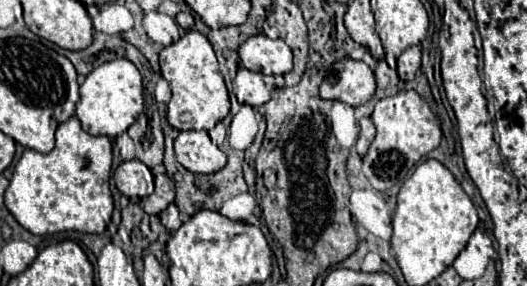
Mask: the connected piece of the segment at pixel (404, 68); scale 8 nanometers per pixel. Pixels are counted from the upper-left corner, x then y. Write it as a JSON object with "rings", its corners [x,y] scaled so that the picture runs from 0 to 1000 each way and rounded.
{"rings":[[[784,157],[776,171],[769,171],[757,199],[753,199],[753,255],[765,283],[780,283],[791,255],[791,241],[799,234],[799,164]]]}

